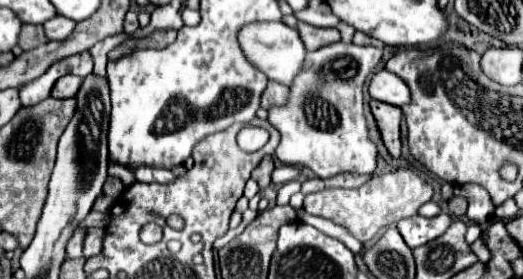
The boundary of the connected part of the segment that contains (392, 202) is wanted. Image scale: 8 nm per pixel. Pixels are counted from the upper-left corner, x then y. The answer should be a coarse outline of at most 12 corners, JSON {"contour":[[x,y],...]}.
{"contour":[[404,167],[358,189],[324,189],[304,211],[370,243],[418,215],[434,189]]}

